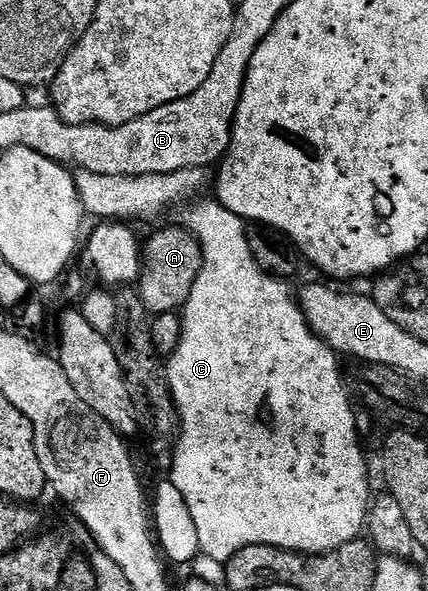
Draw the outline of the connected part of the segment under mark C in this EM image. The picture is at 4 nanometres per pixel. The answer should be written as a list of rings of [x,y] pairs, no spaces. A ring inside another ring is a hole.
[[[214,198],[203,200],[200,204],[191,204],[187,208],[187,213],[184,214],[181,220],[182,227],[191,232],[197,238],[197,242],[203,251],[203,265],[201,266],[201,274],[197,274],[197,282],[193,282],[193,290],[189,294],[186,304],[181,309],[183,317],[183,334],[181,336],[181,346],[177,346],[177,350],[166,361],[167,365],[167,381],[171,383],[171,393],[175,399],[175,405],[179,408],[179,427],[181,429],[178,441],[173,449],[173,459],[171,464],[170,483],[177,486],[177,490],[181,490],[181,498],[185,498],[185,506],[189,506],[189,514],[193,514],[193,523],[197,525],[197,542],[199,543],[199,551],[202,555],[209,558],[217,558],[226,562],[229,558],[233,558],[233,554],[237,554],[237,550],[241,550],[245,546],[253,546],[254,544],[268,544],[269,546],[277,546],[278,548],[288,548],[290,552],[302,552],[304,554],[318,554],[321,552],[332,552],[341,546],[345,546],[345,542],[353,542],[360,539],[364,535],[365,525],[367,523],[367,509],[373,499],[373,491],[371,492],[371,484],[367,481],[367,462],[363,458],[362,452],[359,450],[357,440],[355,438],[355,416],[351,410],[351,404],[347,401],[347,388],[343,385],[343,376],[339,373],[340,357],[331,347],[319,336],[313,334],[313,330],[307,324],[307,319],[303,317],[303,311],[299,308],[298,299],[286,288],[282,279],[267,275],[262,272],[257,266],[257,262],[251,253],[251,247],[247,241],[248,225],[240,221],[237,214],[233,214],[226,208],[224,204],[219,203]]]

